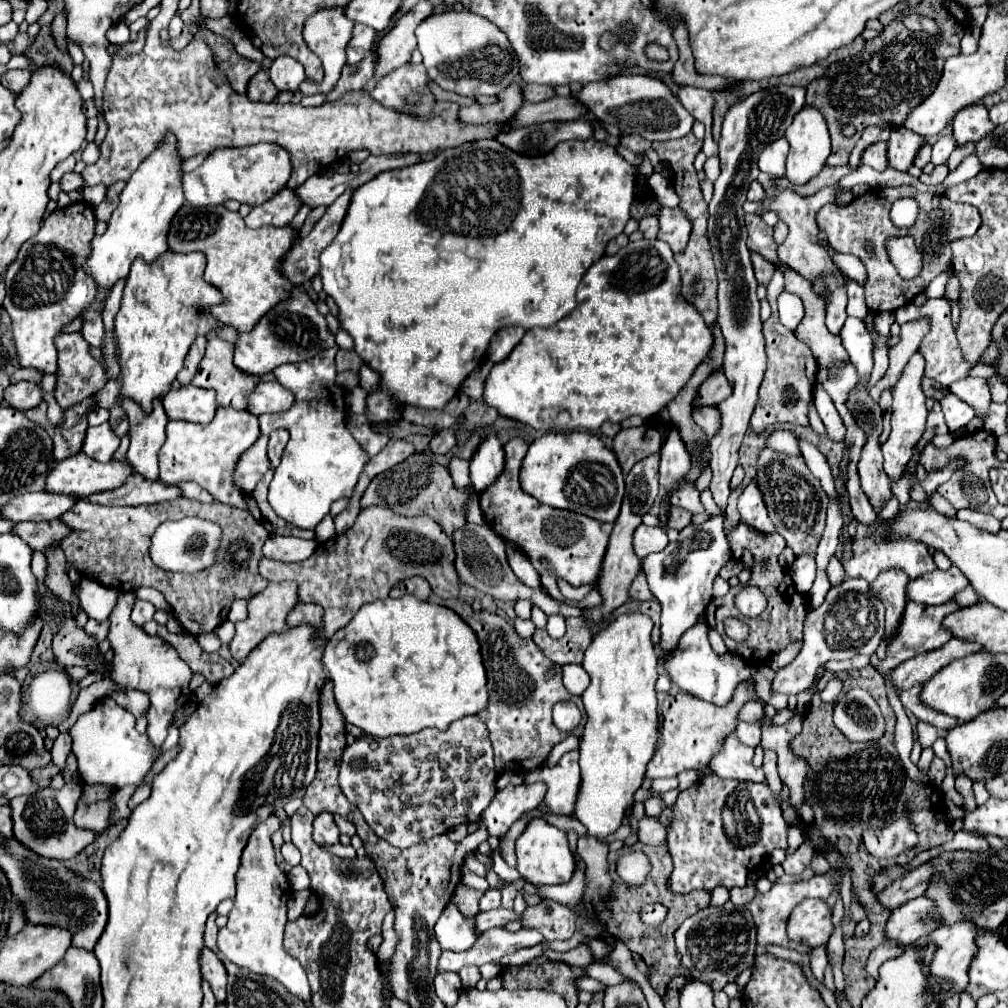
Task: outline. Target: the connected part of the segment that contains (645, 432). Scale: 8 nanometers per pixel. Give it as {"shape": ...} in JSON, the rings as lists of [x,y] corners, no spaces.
{"shape":[[[642,425],[642,427],[622,429],[614,437],[614,451],[622,465],[622,471],[628,473],[632,469],[632,465],[638,463],[640,459],[644,459],[652,453],[658,453],[662,443],[664,443],[664,439],[662,439],[662,435],[658,437],[658,429],[654,429],[654,427]]]}

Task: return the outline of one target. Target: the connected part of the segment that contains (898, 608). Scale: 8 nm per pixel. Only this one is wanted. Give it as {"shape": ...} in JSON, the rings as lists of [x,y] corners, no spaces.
{"shape":[[[888,569],[888,571],[880,573],[870,587],[870,591],[874,595],[878,595],[882,599],[882,603],[886,605],[886,635],[884,635],[884,641],[880,643],[880,647],[876,651],[878,657],[884,657],[886,639],[888,639],[888,635],[894,635],[898,621],[902,617],[902,611],[904,611],[904,605],[906,605],[908,581],[910,579],[902,569]]]}

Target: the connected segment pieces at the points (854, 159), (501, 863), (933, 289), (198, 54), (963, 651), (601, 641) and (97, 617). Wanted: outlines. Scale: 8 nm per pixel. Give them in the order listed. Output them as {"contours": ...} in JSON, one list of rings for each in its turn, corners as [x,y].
{"contours":[[[[872,125],[872,127],[866,127],[862,131],[862,137],[858,139],[856,147],[852,149],[852,155],[850,155],[850,167],[852,169],[858,169],[860,165],[860,155],[864,151],[864,147],[876,143],[876,141],[888,141],[890,137],[890,129],[888,127],[878,127],[878,125]]],[[[500,845],[498,849],[494,852],[494,872],[504,881],[506,882],[514,882],[518,879],[522,878],[521,875],[518,873],[516,868],[510,868],[505,861],[501,857],[500,853]]],[[[952,269],[940,273],[940,275],[926,287],[926,297],[936,297],[936,295],[944,297],[944,287],[946,287],[946,283],[948,283],[948,279],[950,279],[952,275],[954,275]]],[[[194,39],[184,49],[176,51],[172,47],[148,47],[136,55],[112,57],[112,67],[108,71],[104,87],[104,117],[108,123],[108,135],[100,145],[100,157],[94,165],[88,165],[82,171],[84,185],[114,185],[116,181],[128,181],[138,165],[164,141],[166,133],[176,137],[176,149],[180,159],[190,159],[198,153],[212,153],[220,147],[246,147],[254,143],[276,143],[284,147],[292,157],[292,177],[288,181],[290,189],[300,187],[308,177],[332,169],[346,153],[356,149],[368,149],[372,155],[390,155],[390,153],[432,153],[438,149],[458,147],[476,139],[494,139],[500,133],[498,123],[488,125],[464,125],[458,121],[458,103],[436,103],[432,117],[428,121],[412,119],[412,115],[388,111],[364,91],[346,93],[334,103],[322,103],[320,107],[302,107],[302,105],[280,105],[280,103],[256,103],[246,95],[240,95],[228,87],[228,79],[216,67],[214,53],[206,41]]],[[[950,639],[946,645],[918,655],[914,659],[904,661],[890,673],[892,687],[900,693],[912,689],[914,685],[924,685],[930,677],[934,677],[942,667],[950,665],[952,661],[978,653],[982,647],[978,643],[968,643],[964,639]]],[[[640,613],[618,615],[616,621],[608,623],[602,631],[596,633],[596,639],[592,639],[592,643],[588,645],[588,651],[584,651],[584,659],[582,659],[582,667],[590,675],[590,685],[582,693],[582,703],[584,703],[586,715],[588,715],[588,723],[584,727],[584,735],[582,735],[582,741],[580,741],[582,785],[580,785],[580,793],[578,793],[578,799],[576,799],[576,811],[574,813],[576,813],[576,819],[588,827],[588,835],[590,837],[598,837],[600,841],[604,837],[608,837],[610,833],[614,833],[622,825],[622,819],[626,819],[626,809],[632,807],[632,803],[634,803],[632,801],[634,791],[642,785],[642,779],[644,779],[644,773],[646,773],[646,765],[652,759],[654,749],[656,749],[656,743],[658,743],[658,713],[656,713],[656,691],[654,691],[654,685],[656,685],[656,679],[658,679],[658,655],[654,651],[654,643],[650,639],[650,633],[652,633],[652,619],[650,617],[640,615]]],[[[82,577],[78,599],[88,619],[94,619],[98,623],[106,621],[116,605],[116,597],[118,597],[118,591],[112,591],[112,587],[104,587],[94,579]]]]}

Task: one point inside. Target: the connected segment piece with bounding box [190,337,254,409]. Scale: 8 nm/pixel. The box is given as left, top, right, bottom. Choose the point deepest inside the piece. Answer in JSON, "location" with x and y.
{"location":[217,372]}

